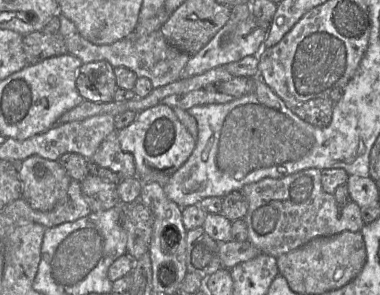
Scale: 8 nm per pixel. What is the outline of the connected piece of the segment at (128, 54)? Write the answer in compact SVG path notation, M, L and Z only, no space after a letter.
M160 30L154 31L139 40L125 38L106 45L93 44L76 32L66 37L66 47L67 54L78 57L83 63L106 61L112 67L128 68L137 77L149 79L154 89L180 79L180 74L190 59L189 54L170 45Z

